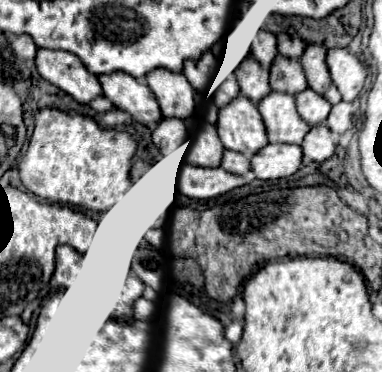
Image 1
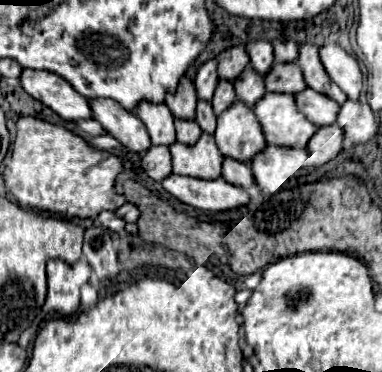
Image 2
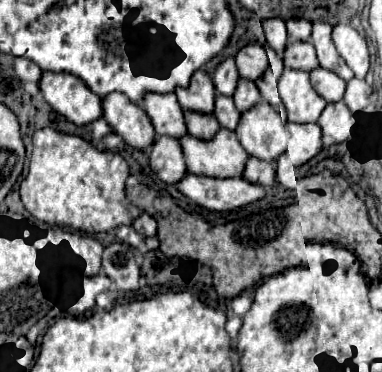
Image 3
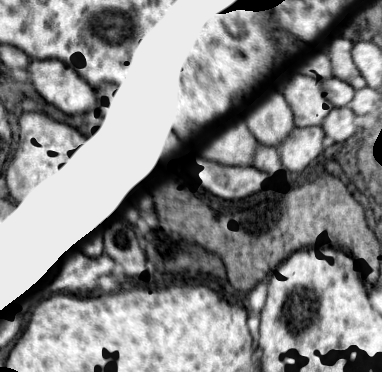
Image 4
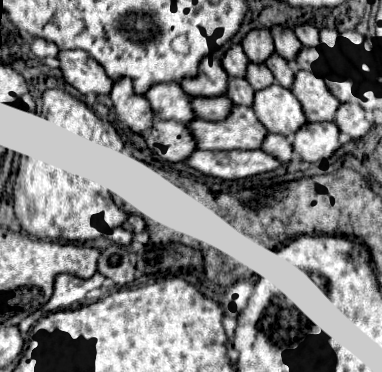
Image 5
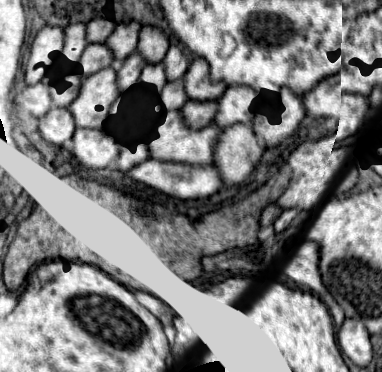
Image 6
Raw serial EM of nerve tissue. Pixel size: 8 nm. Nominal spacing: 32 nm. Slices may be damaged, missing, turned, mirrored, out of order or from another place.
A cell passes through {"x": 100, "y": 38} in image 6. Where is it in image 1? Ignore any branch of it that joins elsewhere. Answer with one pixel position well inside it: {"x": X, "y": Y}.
{"x": 291, "y": 47}

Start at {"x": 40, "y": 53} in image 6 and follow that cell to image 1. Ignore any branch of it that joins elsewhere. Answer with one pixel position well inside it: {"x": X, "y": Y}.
{"x": 348, "y": 74}

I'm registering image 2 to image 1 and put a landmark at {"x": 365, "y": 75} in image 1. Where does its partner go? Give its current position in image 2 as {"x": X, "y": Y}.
{"x": 359, "y": 71}

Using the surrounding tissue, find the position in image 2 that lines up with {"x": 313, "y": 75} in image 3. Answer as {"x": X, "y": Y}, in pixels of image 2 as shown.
{"x": 303, "y": 98}

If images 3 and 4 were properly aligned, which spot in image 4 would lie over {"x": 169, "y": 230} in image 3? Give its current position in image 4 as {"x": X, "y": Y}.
{"x": 170, "y": 210}

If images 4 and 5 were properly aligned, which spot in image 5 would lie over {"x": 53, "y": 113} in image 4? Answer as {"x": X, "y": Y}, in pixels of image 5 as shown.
{"x": 72, "y": 92}

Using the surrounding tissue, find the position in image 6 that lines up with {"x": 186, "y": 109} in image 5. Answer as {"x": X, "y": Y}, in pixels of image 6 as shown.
{"x": 223, "y": 110}

